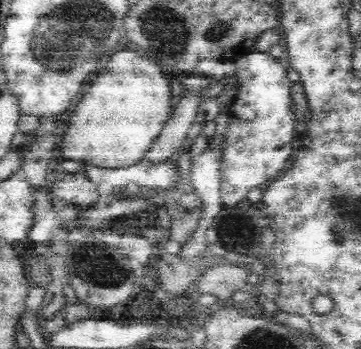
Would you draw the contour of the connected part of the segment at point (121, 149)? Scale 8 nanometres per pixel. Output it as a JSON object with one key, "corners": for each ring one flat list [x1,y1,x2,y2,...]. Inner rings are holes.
{"corners":[[120,47,117,53,111,53,108,59,113,61,105,65,105,69,97,75,97,81,93,81,89,89,85,89,85,97,81,97,77,107,72,109,69,121,63,127,63,139,59,150,64,159,113,170,135,165,145,157,171,117,171,105,175,103,175,99,171,96,169,81,161,73,159,64,153,63,151,58,141,52]]}

